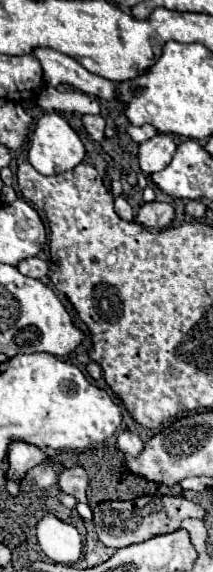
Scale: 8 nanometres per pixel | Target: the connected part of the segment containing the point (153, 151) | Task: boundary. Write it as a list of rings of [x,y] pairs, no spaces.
[[[156,133],[152,139],[140,143],[138,145],[138,165],[142,173],[152,175],[164,169],[172,161],[174,151],[176,151],[174,141],[164,133]]]

